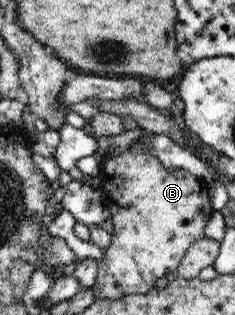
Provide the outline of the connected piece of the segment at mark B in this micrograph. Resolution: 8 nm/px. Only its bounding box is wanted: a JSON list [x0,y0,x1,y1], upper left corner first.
[92,147,215,299]

